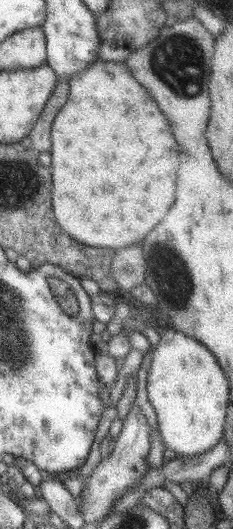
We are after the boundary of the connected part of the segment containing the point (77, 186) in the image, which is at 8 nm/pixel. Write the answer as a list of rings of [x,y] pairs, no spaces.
[[[97,59],[87,69],[79,71],[67,80],[68,96],[67,101],[59,108],[54,115],[50,127],[51,151],[50,167],[53,175],[53,214],[56,223],[61,231],[67,234],[69,238],[85,246],[109,248],[113,251],[127,247],[131,243],[139,243],[155,223],[165,215],[169,205],[175,199],[175,177],[177,177],[177,151],[175,151],[174,137],[170,131],[170,125],[167,118],[163,115],[158,105],[153,103],[150,93],[130,74],[125,62],[108,62]]]

